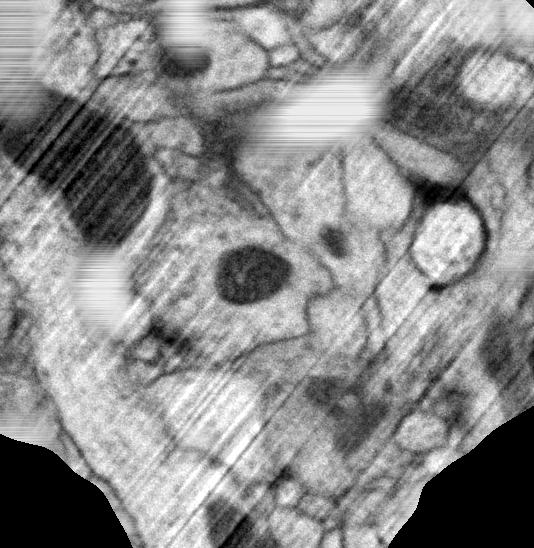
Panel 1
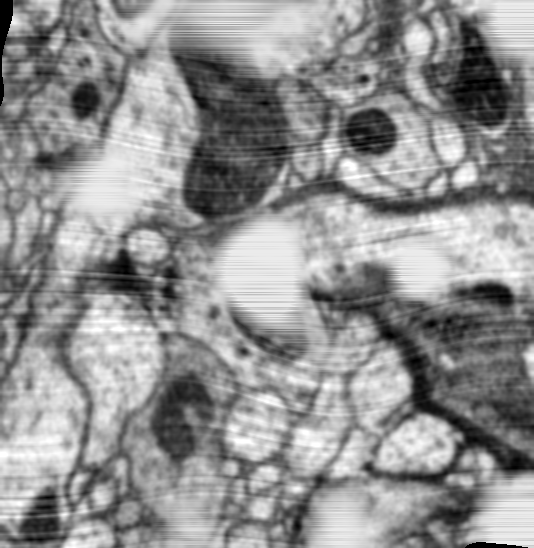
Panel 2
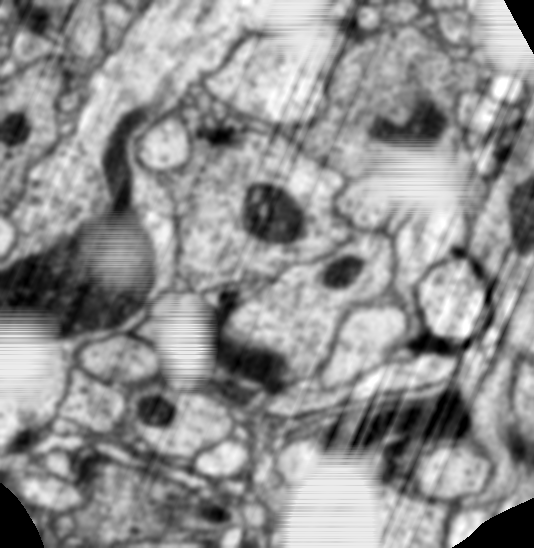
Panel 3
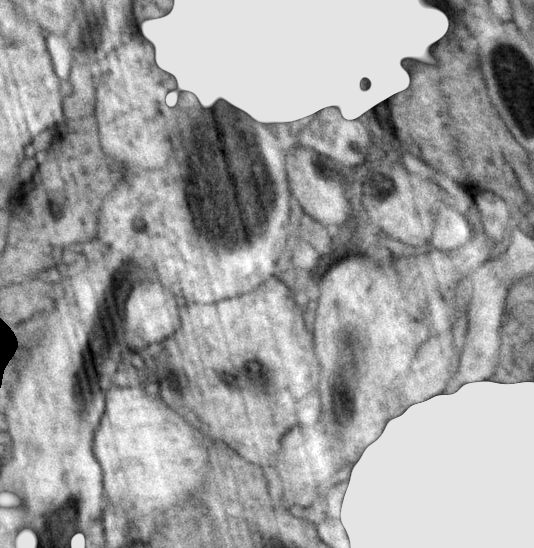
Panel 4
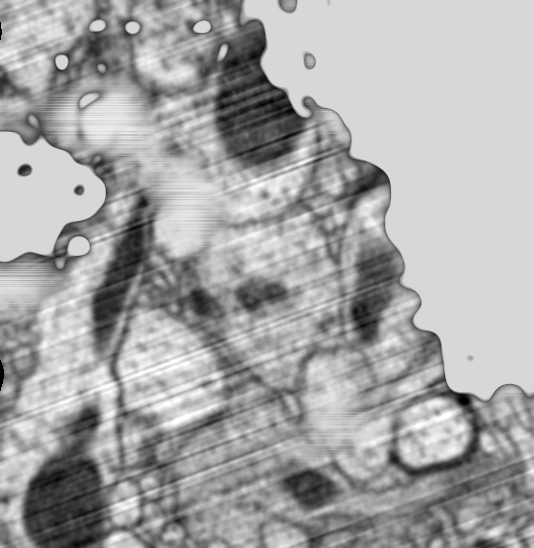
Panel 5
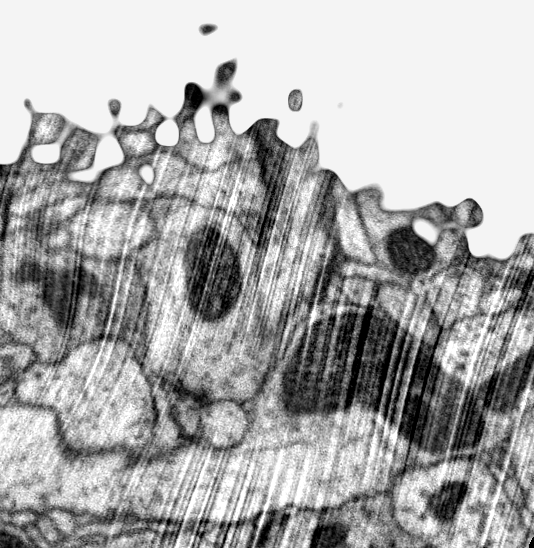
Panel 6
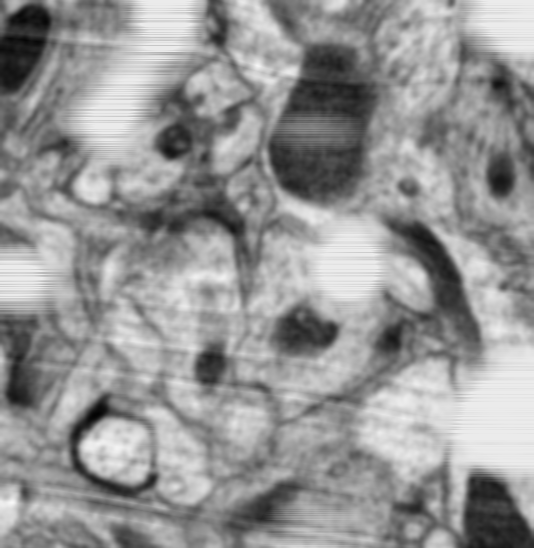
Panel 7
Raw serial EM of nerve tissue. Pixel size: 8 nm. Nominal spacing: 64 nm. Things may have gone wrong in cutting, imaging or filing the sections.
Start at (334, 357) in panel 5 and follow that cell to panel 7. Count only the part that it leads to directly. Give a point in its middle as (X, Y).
(243, 423)

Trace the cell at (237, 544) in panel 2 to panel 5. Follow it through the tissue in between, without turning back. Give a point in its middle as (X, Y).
(288, 544)

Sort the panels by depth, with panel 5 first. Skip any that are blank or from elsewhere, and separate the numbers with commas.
5, 4, 7, 3, 1, 6, 2

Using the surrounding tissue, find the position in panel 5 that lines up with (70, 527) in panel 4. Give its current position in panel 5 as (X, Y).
(86, 443)

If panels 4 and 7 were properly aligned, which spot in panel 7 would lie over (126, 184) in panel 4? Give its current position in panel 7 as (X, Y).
(424, 146)

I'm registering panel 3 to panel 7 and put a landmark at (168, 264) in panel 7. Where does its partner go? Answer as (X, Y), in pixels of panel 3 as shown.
(272, 365)

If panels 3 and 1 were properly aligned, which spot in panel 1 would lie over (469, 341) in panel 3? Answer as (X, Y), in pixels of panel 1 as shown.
(475, 206)

